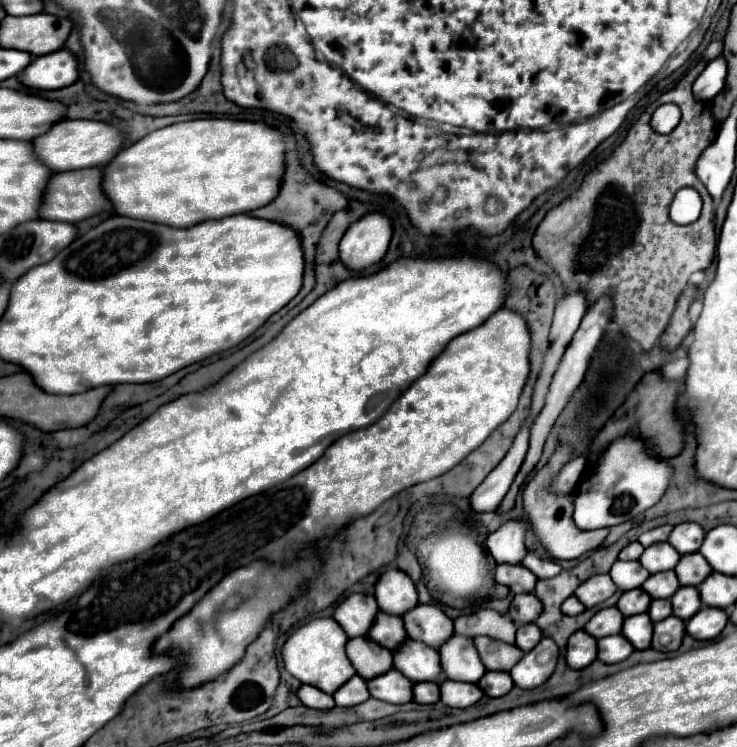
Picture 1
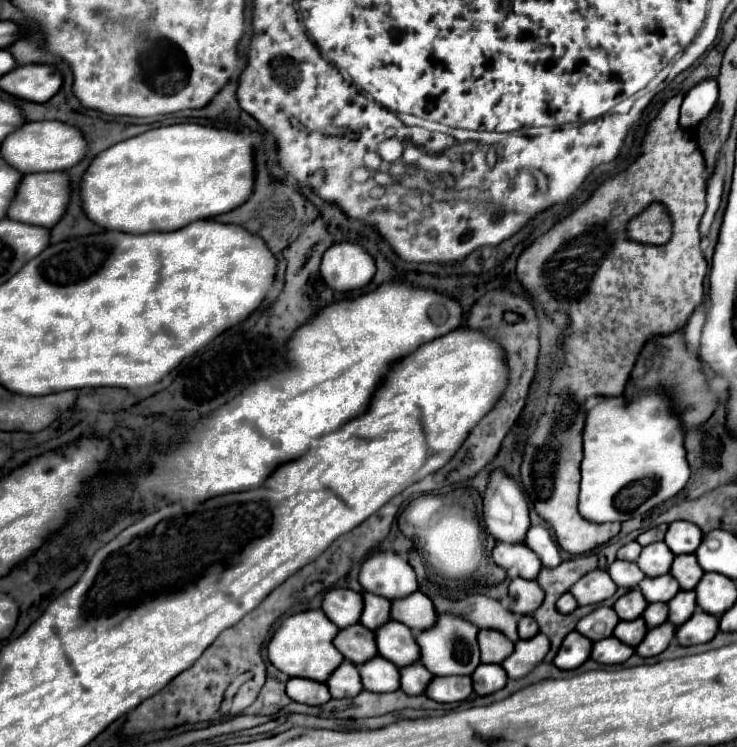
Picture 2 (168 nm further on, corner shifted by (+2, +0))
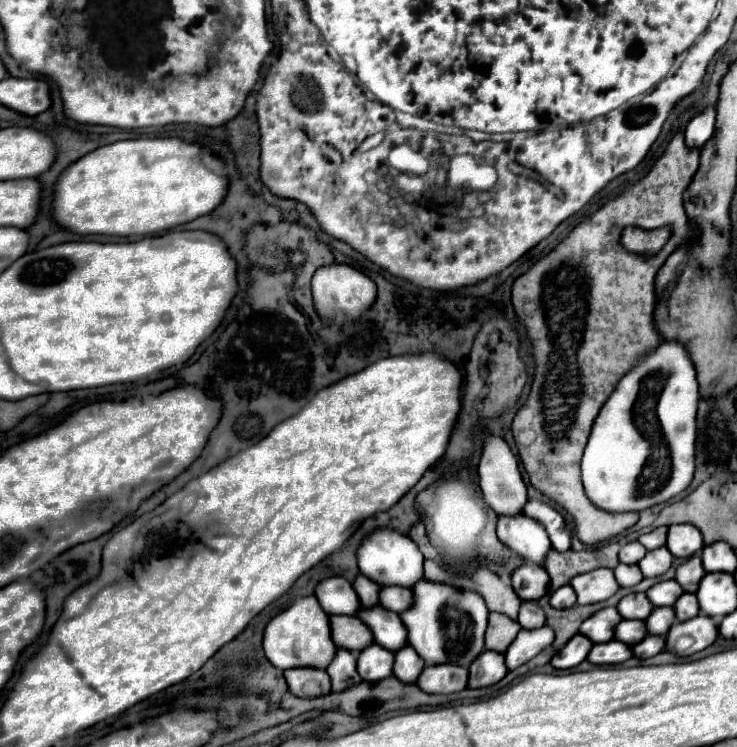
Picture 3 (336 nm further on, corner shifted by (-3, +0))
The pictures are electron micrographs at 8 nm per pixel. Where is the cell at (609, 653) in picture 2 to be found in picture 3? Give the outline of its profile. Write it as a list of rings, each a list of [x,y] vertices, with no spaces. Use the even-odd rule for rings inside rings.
[[[610,640],[610,642],[604,642],[604,644],[594,644],[590,654],[588,654],[588,662],[612,666],[612,664],[622,664],[632,656],[634,656],[632,650],[624,642]]]

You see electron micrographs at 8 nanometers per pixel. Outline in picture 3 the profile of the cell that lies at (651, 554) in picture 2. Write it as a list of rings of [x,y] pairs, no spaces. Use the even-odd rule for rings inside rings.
[[[662,546],[662,548],[656,548],[656,550],[648,552],[648,554],[638,562],[638,566],[640,566],[640,570],[642,570],[642,574],[644,574],[646,578],[656,578],[656,576],[666,574],[666,572],[670,570],[672,562],[674,562],[672,552],[670,552],[666,546]]]

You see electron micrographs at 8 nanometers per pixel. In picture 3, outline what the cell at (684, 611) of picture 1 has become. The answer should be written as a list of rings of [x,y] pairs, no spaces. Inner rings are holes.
[[[682,594],[680,600],[674,604],[674,610],[676,610],[676,620],[680,620],[680,622],[698,616],[700,608],[696,602],[696,594]]]

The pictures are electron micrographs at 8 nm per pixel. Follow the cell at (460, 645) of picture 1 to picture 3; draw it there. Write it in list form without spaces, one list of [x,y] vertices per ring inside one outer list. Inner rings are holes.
[[[426,580],[416,584],[412,592],[416,594],[416,606],[400,616],[404,618],[404,626],[408,626],[408,644],[418,652],[426,666],[454,664],[468,668],[484,652],[484,632],[488,624],[488,608],[484,606],[484,600],[474,592]]]

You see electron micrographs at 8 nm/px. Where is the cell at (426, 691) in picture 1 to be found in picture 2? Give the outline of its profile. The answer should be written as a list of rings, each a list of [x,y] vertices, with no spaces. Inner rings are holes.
[[[421,664],[403,666],[403,670],[399,670],[399,674],[401,674],[401,690],[405,694],[411,694],[411,696],[413,694],[423,694],[427,684],[433,678],[433,674],[427,668],[423,668]]]

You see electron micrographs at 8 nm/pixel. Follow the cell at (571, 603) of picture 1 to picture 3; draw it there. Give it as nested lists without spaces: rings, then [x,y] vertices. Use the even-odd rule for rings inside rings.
[[[562,586],[560,590],[556,590],[550,598],[550,604],[554,608],[570,608],[576,604],[576,592],[572,586]]]

